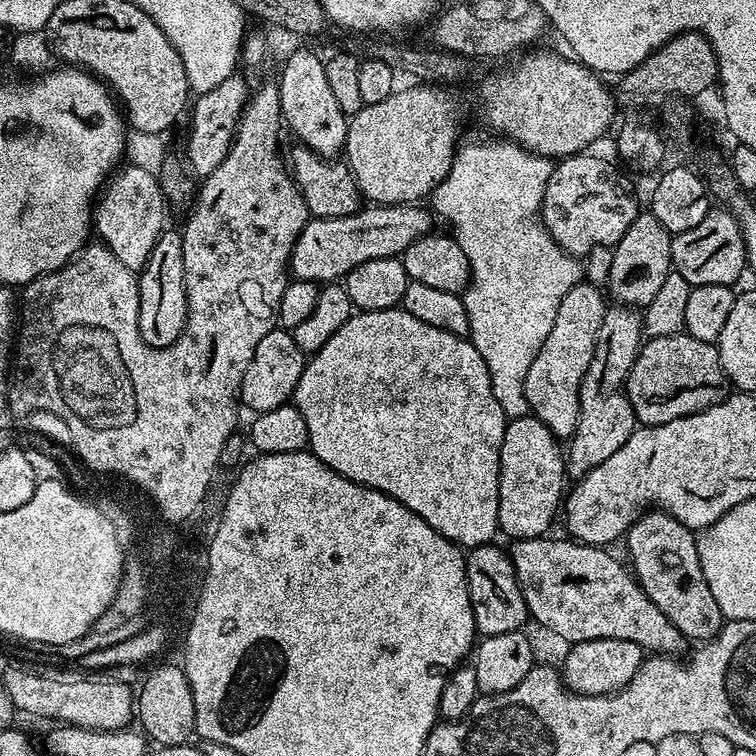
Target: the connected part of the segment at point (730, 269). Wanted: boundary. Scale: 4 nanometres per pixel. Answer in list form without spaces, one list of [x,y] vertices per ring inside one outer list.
[[[724,206],[709,207],[706,218],[698,226],[672,237],[672,267],[693,288],[698,286],[735,285],[740,275],[745,275],[748,251],[742,238],[742,230],[735,216]]]

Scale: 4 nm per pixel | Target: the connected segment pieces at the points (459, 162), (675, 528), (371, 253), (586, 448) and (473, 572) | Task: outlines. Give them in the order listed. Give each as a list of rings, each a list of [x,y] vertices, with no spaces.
[[[492,139],[496,140],[472,140],[469,144],[461,143],[457,147],[447,178],[432,192],[430,208],[439,219],[441,216],[452,227],[449,228],[451,236],[456,239],[458,246],[462,246],[462,254],[466,254],[466,258],[470,262],[472,278],[462,293],[462,299],[466,306],[466,318],[468,319],[468,336],[473,346],[478,350],[478,354],[482,354],[482,362],[486,362],[486,370],[490,374],[490,386],[494,390],[494,398],[498,398],[498,406],[502,406],[504,415],[508,420],[516,420],[519,416],[529,415],[530,409],[526,402],[526,374],[530,371],[534,358],[538,358],[538,350],[542,350],[542,342],[546,342],[546,337],[550,335],[550,329],[554,326],[554,318],[558,314],[558,306],[562,306],[562,298],[566,298],[566,294],[570,294],[573,286],[581,283],[582,264],[577,257],[562,250],[558,246],[558,242],[554,242],[554,238],[544,229],[544,221],[540,218],[540,207],[544,201],[546,186],[552,177],[553,161],[547,156],[539,156],[536,152],[529,152],[521,144],[517,144],[515,140]]]
[[[659,510],[645,512],[626,533],[628,556],[632,559],[630,568],[642,591],[689,642],[707,642],[724,629],[726,621],[702,574],[697,539],[693,529],[682,526],[678,518]]]
[[[416,202],[406,204],[381,204],[364,206],[349,216],[322,216],[309,219],[308,225],[298,234],[298,242],[292,247],[290,272],[300,280],[340,282],[362,262],[374,262],[374,258],[399,257],[418,238],[433,231],[434,216],[427,207]]]
[[[612,307],[605,311],[602,318],[594,358],[590,358],[590,366],[582,378],[578,422],[566,444],[566,472],[572,478],[582,477],[594,466],[606,462],[610,454],[626,446],[626,438],[630,438],[638,427],[636,415],[628,401],[626,385],[632,363],[640,353],[644,322],[635,307]]]
[[[480,544],[467,553],[464,561],[474,622],[481,637],[519,632],[525,627],[523,624],[530,620],[526,598],[522,598],[512,560],[507,551],[503,547],[500,549],[498,544]]]

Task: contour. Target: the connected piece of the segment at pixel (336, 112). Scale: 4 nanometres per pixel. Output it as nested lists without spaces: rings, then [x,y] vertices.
[[[300,48],[288,56],[278,77],[280,85],[280,115],[283,123],[306,145],[322,157],[336,158],[344,151],[349,117],[338,106],[326,79],[324,60],[308,48]]]

